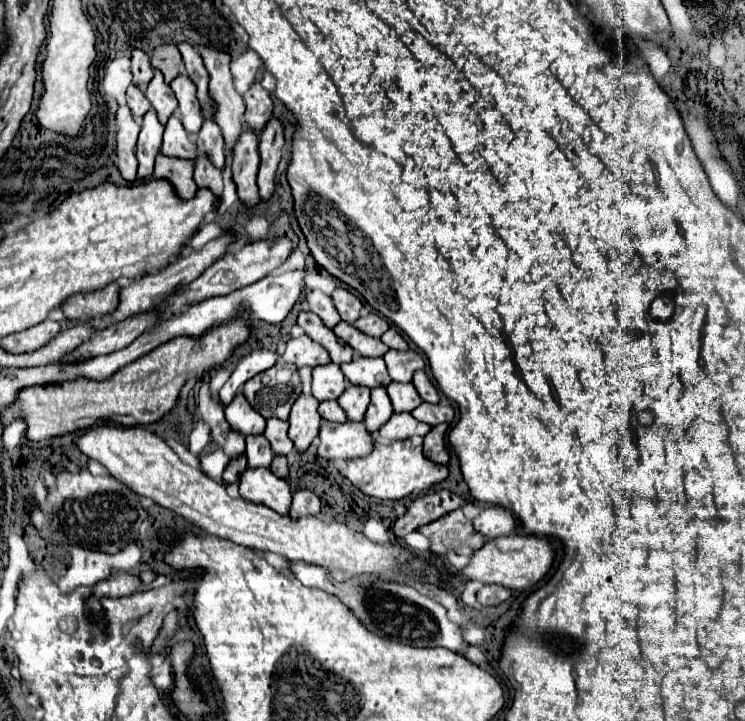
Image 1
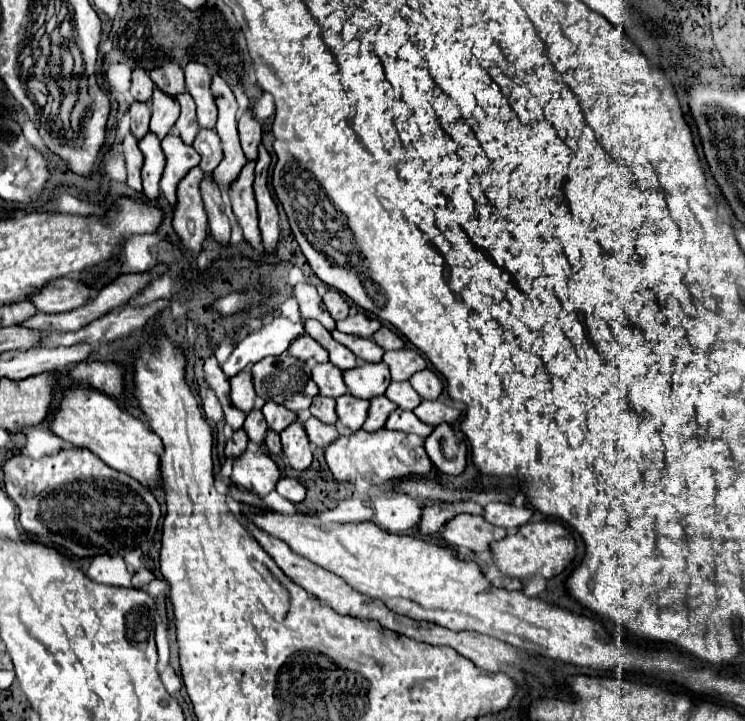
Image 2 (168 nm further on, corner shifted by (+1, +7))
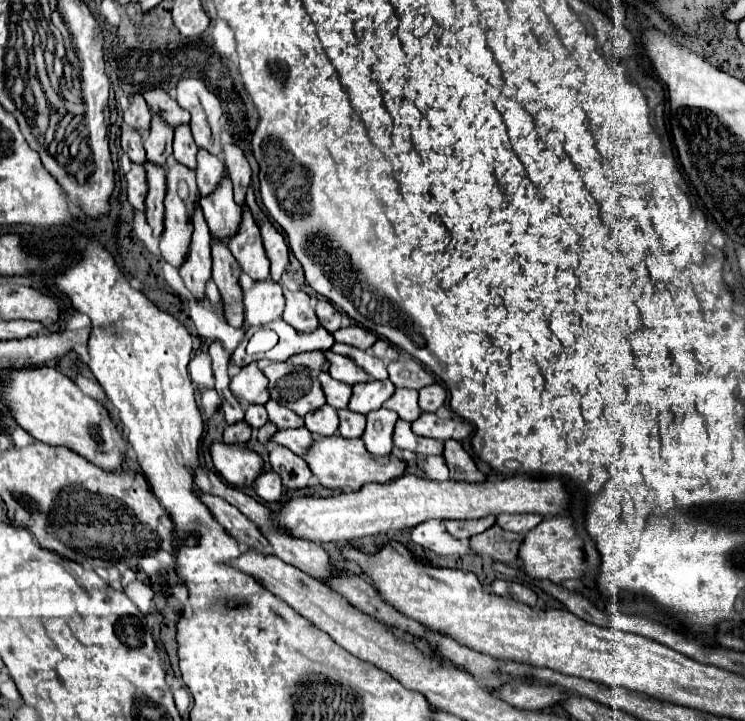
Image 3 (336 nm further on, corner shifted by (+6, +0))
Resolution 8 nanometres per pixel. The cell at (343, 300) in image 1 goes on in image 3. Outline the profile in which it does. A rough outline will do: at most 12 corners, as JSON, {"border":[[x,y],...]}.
{"border":[[317,301],[315,313],[329,333],[341,327],[341,313],[329,301]]}

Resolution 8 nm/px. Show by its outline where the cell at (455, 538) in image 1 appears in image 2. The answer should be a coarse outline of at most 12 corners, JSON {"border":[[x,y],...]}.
{"border":[[458,514],[442,526],[450,546],[486,552],[506,536],[482,516]]}

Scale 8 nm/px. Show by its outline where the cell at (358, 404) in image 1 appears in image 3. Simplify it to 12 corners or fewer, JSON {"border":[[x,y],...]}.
{"border":[[339,411],[339,433],[357,439],[365,431],[365,415]]}

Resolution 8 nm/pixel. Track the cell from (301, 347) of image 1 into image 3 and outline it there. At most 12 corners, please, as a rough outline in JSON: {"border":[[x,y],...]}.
{"border":[[321,351],[299,353],[293,365],[327,371],[329,361]]}

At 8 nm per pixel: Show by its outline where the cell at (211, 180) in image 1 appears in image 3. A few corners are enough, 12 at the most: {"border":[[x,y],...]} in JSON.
{"border":[[213,241],[213,281],[227,323],[243,327],[241,267],[225,243]]}

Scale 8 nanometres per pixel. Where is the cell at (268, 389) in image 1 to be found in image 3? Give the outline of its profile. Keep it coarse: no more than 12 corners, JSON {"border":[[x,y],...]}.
{"border":[[263,367],[271,399],[305,417],[325,405],[315,371]]}

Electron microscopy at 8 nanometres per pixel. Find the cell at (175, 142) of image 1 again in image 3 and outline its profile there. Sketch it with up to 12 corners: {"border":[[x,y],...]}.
{"border":[[167,169],[161,257],[181,267],[199,203],[195,171]]}

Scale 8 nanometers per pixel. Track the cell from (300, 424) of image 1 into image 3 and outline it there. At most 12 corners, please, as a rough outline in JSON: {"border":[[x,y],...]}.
{"border":[[281,445],[269,457],[285,489],[309,485],[303,457]]}

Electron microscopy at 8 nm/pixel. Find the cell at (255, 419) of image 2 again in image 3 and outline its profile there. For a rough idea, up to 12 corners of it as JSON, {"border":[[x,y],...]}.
{"border":[[249,405],[245,421],[259,429],[269,421],[263,405]]}

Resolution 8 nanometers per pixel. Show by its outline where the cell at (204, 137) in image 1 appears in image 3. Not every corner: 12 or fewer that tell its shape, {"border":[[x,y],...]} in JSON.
{"border":[[197,153],[197,187],[201,197],[217,189],[225,177],[219,157]]}

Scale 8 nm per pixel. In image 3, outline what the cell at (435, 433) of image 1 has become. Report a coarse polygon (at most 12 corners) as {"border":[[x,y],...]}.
{"border":[[457,441],[443,455],[451,479],[485,481],[487,475]]}

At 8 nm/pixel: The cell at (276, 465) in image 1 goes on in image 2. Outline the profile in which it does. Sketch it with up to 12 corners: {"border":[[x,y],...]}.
{"border":[[272,430],[266,434],[266,448],[270,454],[282,454],[280,436]]}

